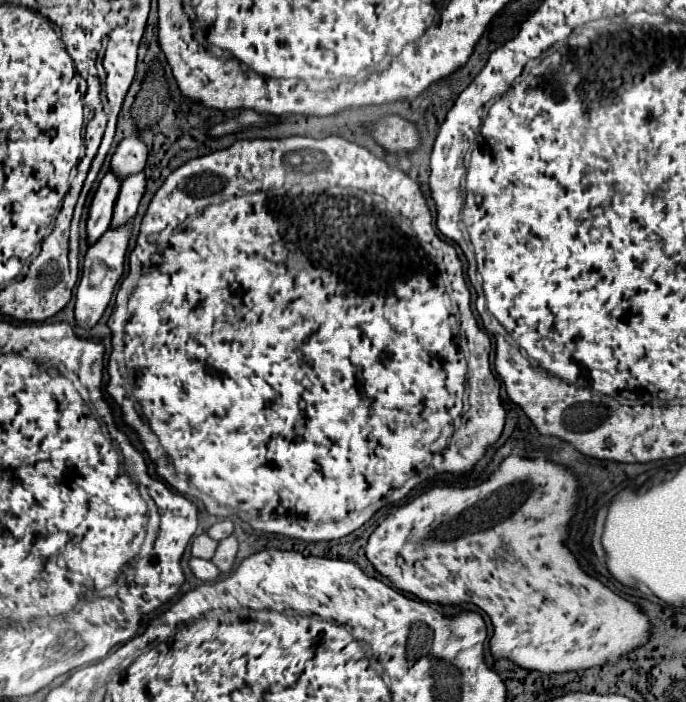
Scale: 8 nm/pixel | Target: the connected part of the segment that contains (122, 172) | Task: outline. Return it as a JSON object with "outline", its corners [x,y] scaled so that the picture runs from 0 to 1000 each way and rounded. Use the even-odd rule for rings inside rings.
{"outline":[[[182,197],[182,199],[176,199],[176,205],[171,208],[171,214],[165,219],[162,239],[176,254],[185,248],[203,245],[211,239],[214,219],[217,219],[217,214],[206,197]]]}

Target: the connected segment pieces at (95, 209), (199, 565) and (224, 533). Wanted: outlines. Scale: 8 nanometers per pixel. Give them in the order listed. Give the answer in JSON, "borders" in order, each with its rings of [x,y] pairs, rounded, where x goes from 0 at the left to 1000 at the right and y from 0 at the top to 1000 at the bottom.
{"borders":[[[[159,242],[150,251],[150,256],[138,274],[138,282],[136,282],[136,291],[130,299],[130,313],[127,313],[130,348],[136,348],[136,342],[141,342],[141,336],[147,336],[147,330],[153,330],[159,325],[162,308],[165,308],[165,293],[173,279],[173,268],[176,268],[176,256]]],[[[281,795],[276,806],[278,806],[281,818],[293,826],[313,826],[322,818],[322,812],[308,798],[296,798],[296,795]]],[[[325,741],[325,744],[316,744],[313,749],[308,749],[305,764],[310,764],[310,769],[325,769],[325,766],[337,764],[340,755],[343,755],[343,746],[337,741]]]]}

